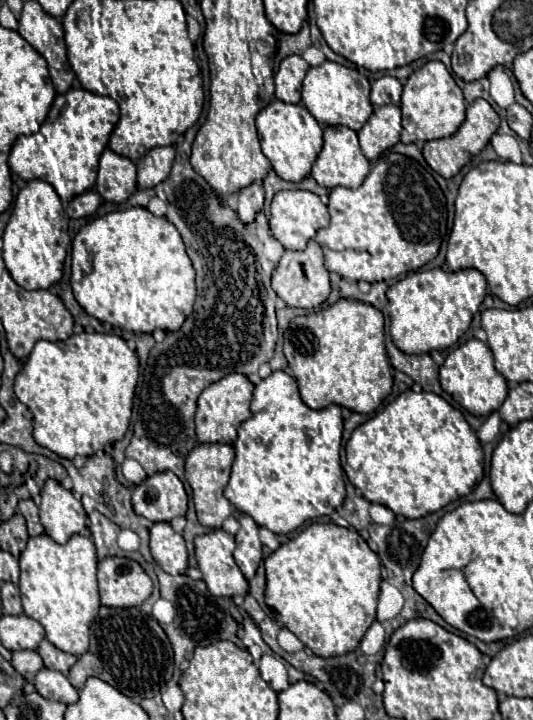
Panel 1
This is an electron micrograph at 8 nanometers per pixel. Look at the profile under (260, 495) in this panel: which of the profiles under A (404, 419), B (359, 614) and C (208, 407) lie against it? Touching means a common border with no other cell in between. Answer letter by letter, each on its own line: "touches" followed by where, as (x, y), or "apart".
A: touches (343, 472)
B: touches (306, 524)
C: touches (246, 418)

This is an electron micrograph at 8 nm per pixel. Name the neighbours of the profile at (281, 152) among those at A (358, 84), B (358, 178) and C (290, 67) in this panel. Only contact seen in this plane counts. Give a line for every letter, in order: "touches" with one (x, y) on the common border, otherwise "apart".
A: touches (311, 115)
B: touches (319, 152)
C: touches (287, 102)

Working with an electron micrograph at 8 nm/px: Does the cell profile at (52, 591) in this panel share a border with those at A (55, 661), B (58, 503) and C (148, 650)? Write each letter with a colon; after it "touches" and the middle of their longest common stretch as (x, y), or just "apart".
A: touches (59, 649)
B: touches (67, 539)
C: touches (89, 634)

